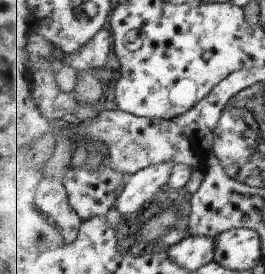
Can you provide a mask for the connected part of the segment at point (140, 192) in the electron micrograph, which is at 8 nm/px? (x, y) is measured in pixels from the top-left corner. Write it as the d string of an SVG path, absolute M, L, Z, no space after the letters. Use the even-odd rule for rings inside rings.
M166 162L129 175L118 197L116 209L121 215L128 215L138 211L146 203L150 203L156 197L156 193L169 183L175 165L172 162Z

